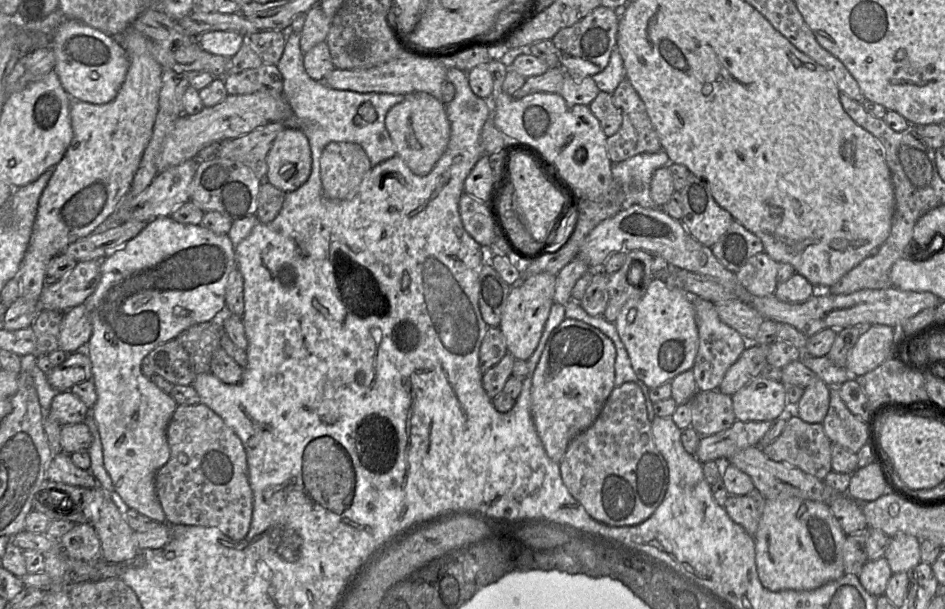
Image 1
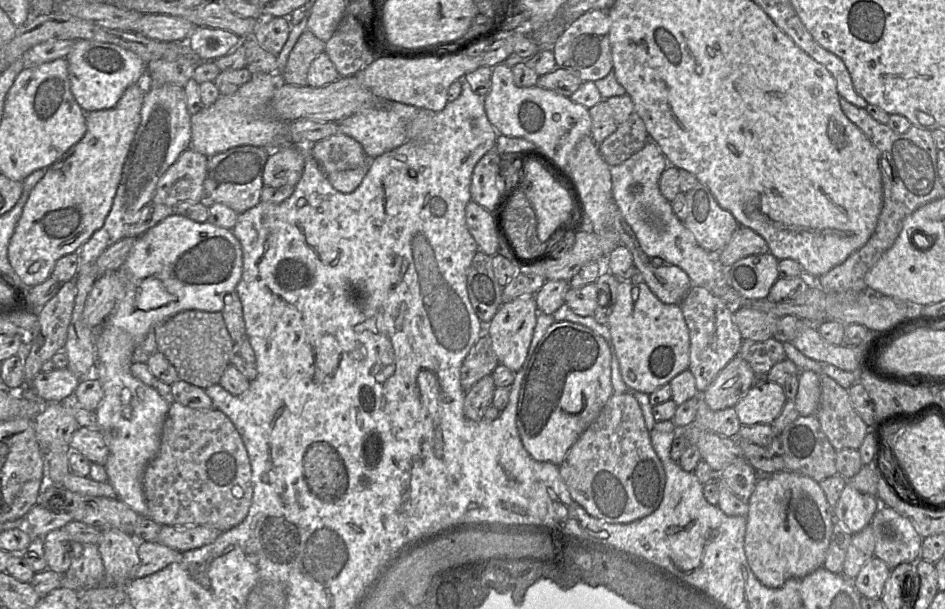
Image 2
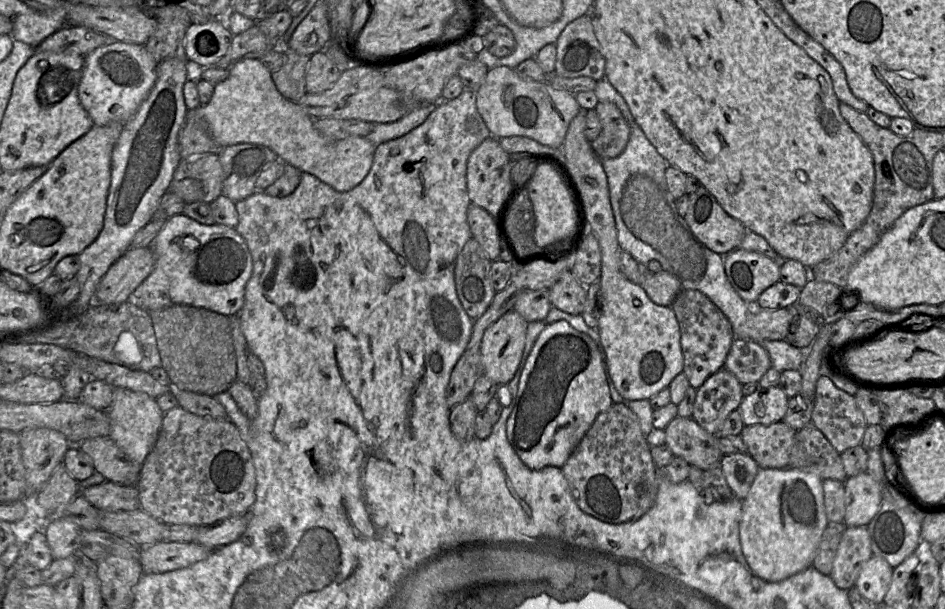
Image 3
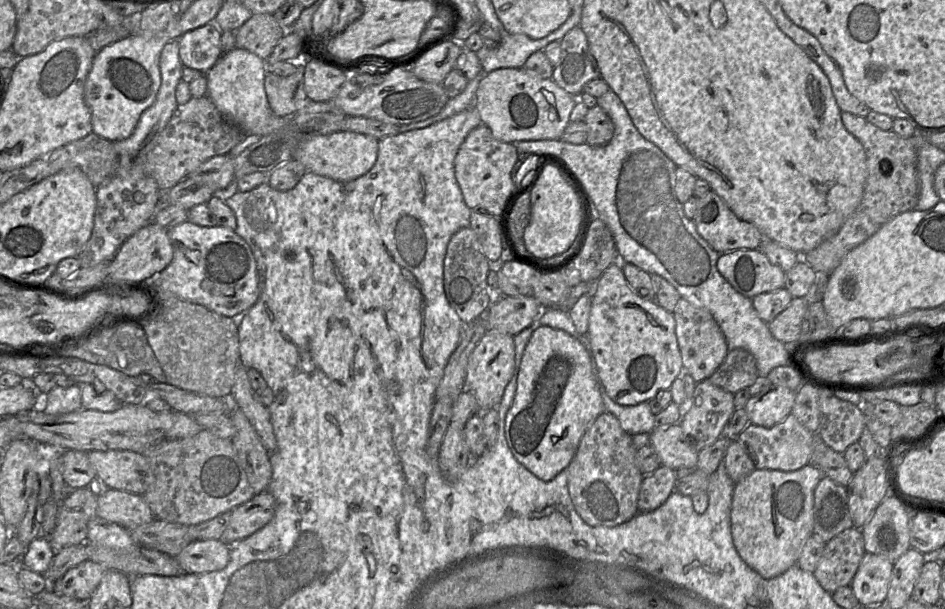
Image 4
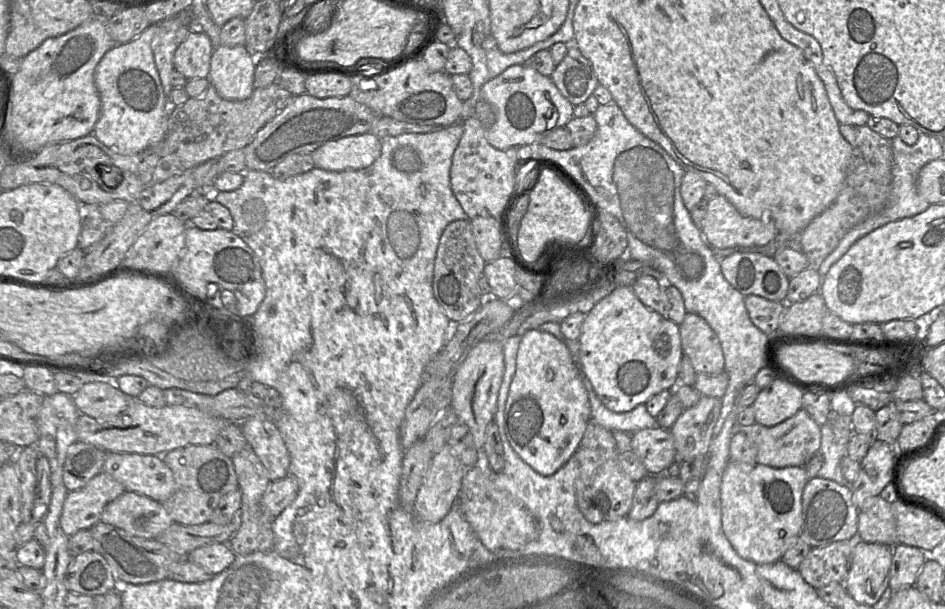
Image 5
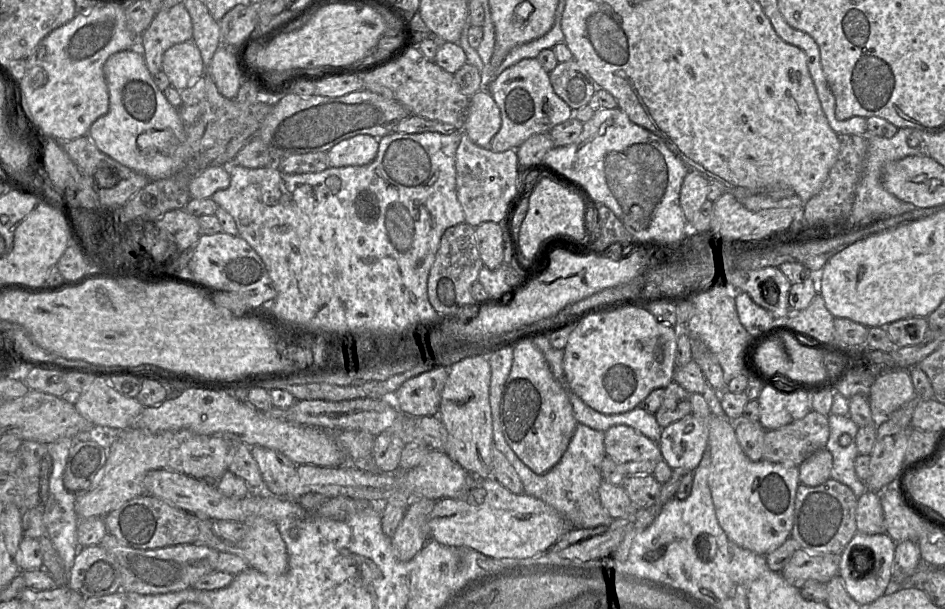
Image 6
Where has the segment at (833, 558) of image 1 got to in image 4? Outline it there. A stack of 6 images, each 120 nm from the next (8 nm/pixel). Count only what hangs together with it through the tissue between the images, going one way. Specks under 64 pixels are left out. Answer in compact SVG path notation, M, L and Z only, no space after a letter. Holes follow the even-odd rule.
M808 463L794 471L755 469L735 483L730 513L733 544L742 560L763 578L773 578L797 565L806 540L813 534L813 493L822 476L817 467Z

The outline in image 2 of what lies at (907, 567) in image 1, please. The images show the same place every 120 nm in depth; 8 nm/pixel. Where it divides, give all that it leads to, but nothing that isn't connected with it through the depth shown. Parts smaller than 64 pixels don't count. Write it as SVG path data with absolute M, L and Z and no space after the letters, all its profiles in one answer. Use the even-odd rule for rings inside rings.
M881 505L870 525L875 536L874 556L883 560L891 570L901 563L915 564L921 558L923 538L908 518L886 505Z

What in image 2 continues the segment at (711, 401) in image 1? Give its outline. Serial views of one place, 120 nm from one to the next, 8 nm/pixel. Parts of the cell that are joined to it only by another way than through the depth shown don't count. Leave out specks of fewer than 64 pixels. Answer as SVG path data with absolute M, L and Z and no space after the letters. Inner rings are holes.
M698 394L694 421L698 423L699 427L705 427L717 434L728 437L736 437L741 427L734 407L712 410L700 394Z

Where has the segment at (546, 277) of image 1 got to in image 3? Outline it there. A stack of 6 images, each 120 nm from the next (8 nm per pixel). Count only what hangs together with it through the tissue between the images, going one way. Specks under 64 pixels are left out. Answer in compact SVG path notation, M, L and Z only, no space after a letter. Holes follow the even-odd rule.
M511 309L485 330L479 347L482 376L498 385L512 380L522 358L527 325L528 322Z

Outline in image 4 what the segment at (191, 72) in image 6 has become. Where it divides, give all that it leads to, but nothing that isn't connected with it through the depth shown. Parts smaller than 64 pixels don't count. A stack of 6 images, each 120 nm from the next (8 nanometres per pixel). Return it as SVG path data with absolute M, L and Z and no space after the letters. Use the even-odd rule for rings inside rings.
M215 23L184 33L179 38L179 57L183 66L206 74L222 56L222 31Z

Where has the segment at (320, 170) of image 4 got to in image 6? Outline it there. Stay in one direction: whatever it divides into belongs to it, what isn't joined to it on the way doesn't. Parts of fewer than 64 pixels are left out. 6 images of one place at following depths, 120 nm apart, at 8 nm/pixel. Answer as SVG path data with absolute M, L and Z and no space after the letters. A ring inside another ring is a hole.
M360 134L345 139L327 151L329 167L362 166L377 155L379 138Z

